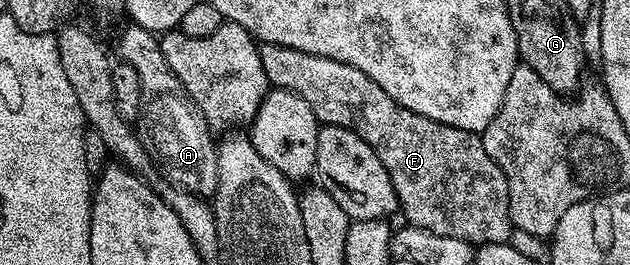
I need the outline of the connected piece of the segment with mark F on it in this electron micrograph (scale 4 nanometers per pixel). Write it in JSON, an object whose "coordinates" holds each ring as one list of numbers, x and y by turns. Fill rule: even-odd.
{"coordinates":[[262,43,258,50,263,70,272,87,303,96,315,112,318,123,354,130,371,147,375,156,379,156,383,168,387,168,391,176,400,213,405,213,404,221,408,225,438,233,439,236,455,237,472,243,474,247,508,242,515,227,509,211,507,176,503,176,499,164,487,156,487,148,483,148,480,133,448,126,403,108,375,80,353,65,283,45]]}

